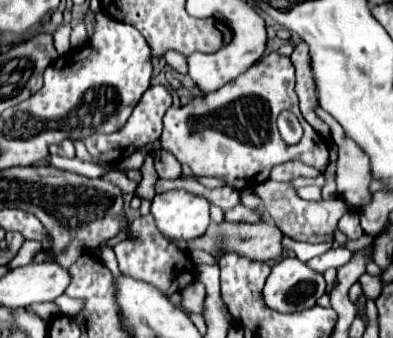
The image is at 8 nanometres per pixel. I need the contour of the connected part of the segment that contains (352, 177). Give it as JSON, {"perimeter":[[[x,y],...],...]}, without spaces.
{"perimeter":[[[316,107],[316,113],[322,117],[324,123],[330,125],[332,139],[338,145],[338,173],[336,173],[338,197],[348,201],[354,209],[364,207],[370,201],[368,185],[372,181],[368,157],[352,139],[344,135],[344,129],[334,117],[330,117],[320,107]]]}

